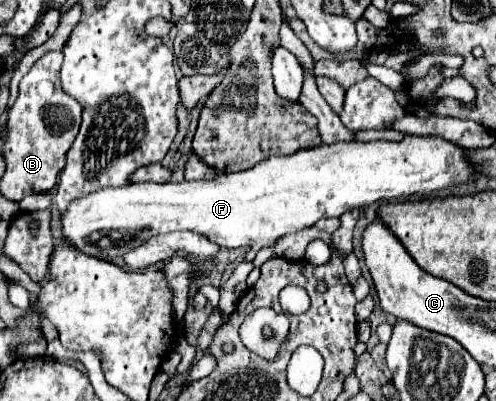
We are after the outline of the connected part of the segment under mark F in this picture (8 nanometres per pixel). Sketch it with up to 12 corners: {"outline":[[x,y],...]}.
{"outline":[[440,137],[268,157],[128,183],[60,219],[114,259],[196,231],[244,261],[322,217],[466,183]]}

